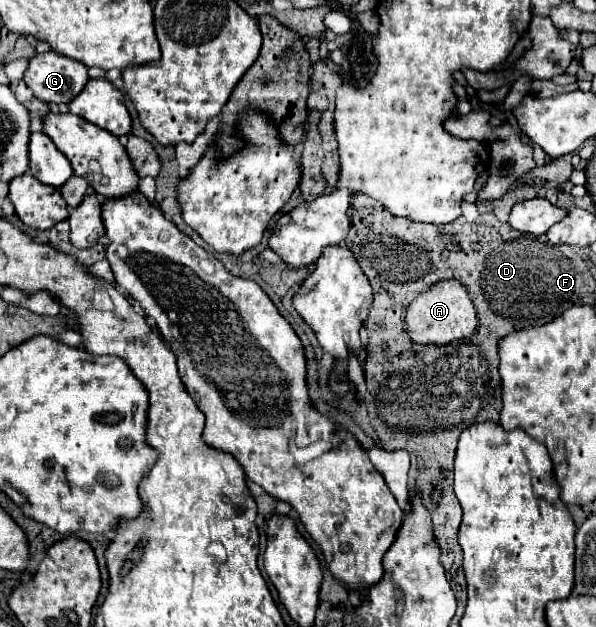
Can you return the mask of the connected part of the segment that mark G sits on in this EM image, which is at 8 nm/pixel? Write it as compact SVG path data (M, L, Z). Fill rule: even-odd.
M45 52L29 60L23 80L39 100L67 104L83 90L89 74L85 64L57 52Z

